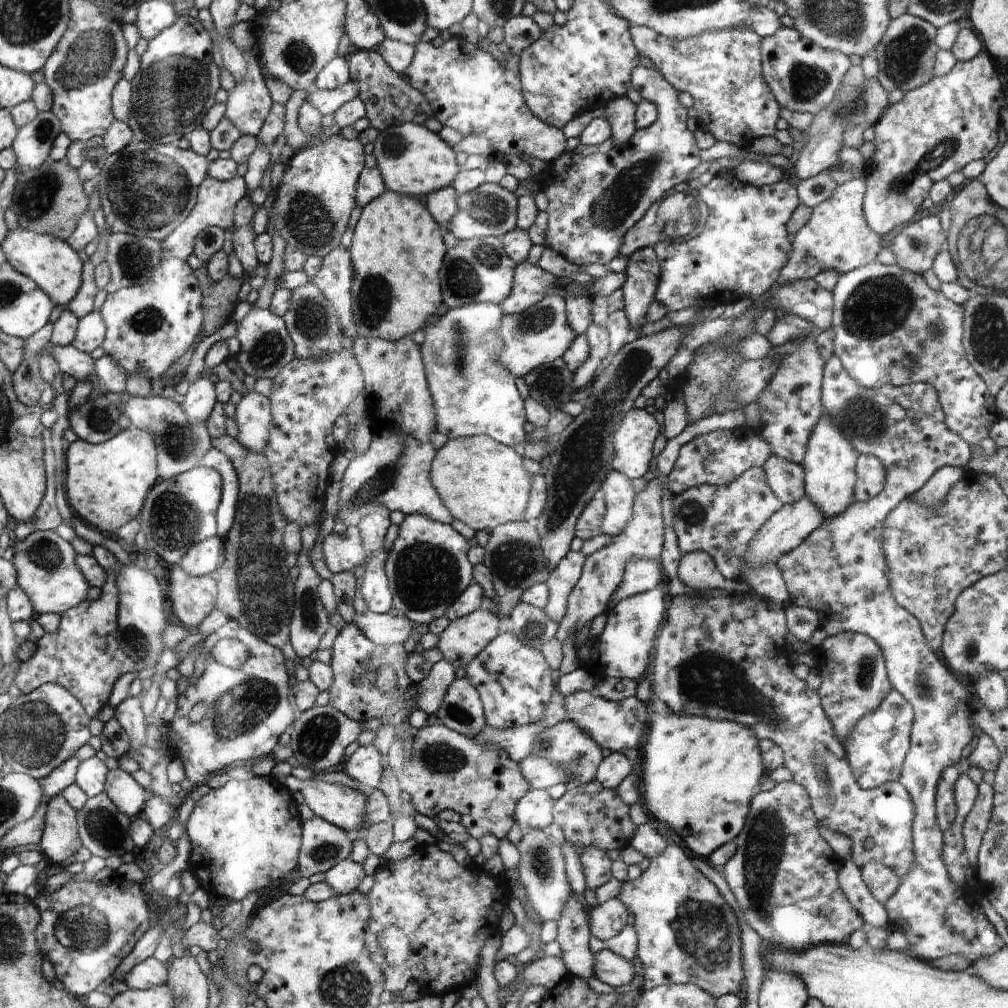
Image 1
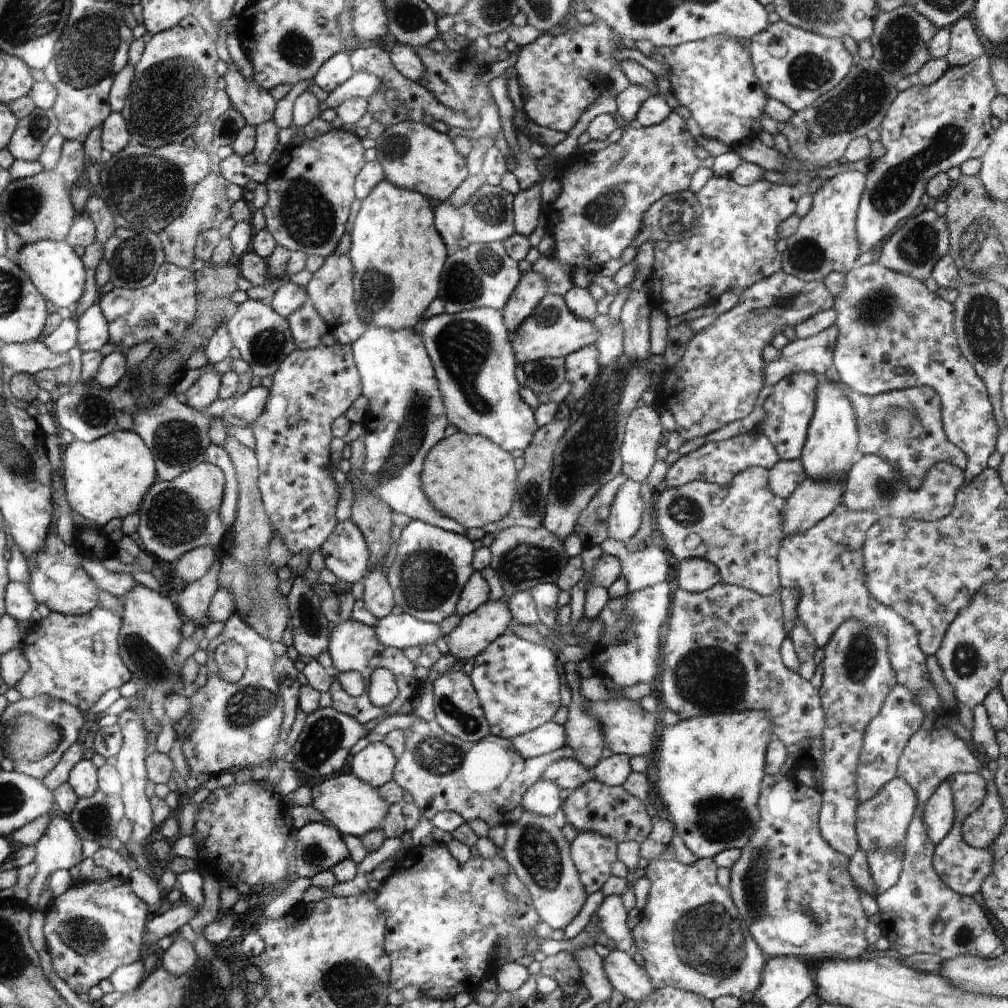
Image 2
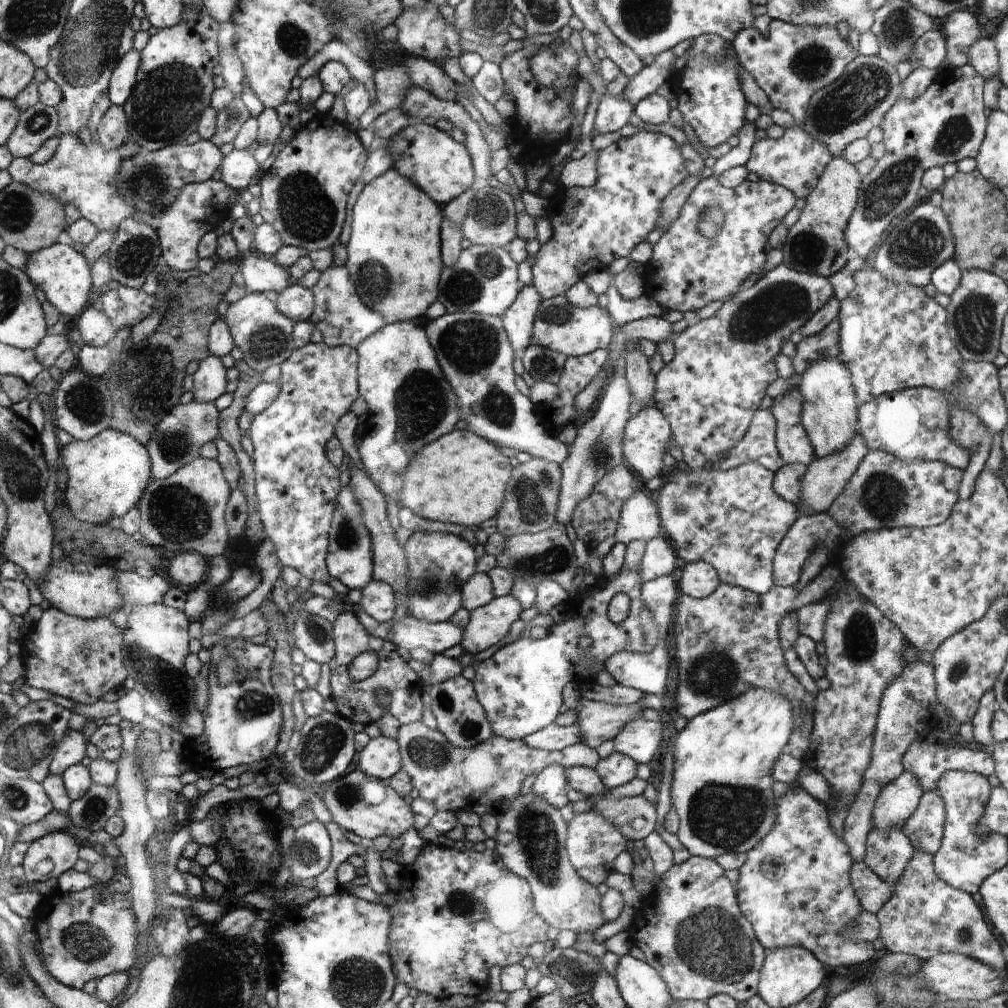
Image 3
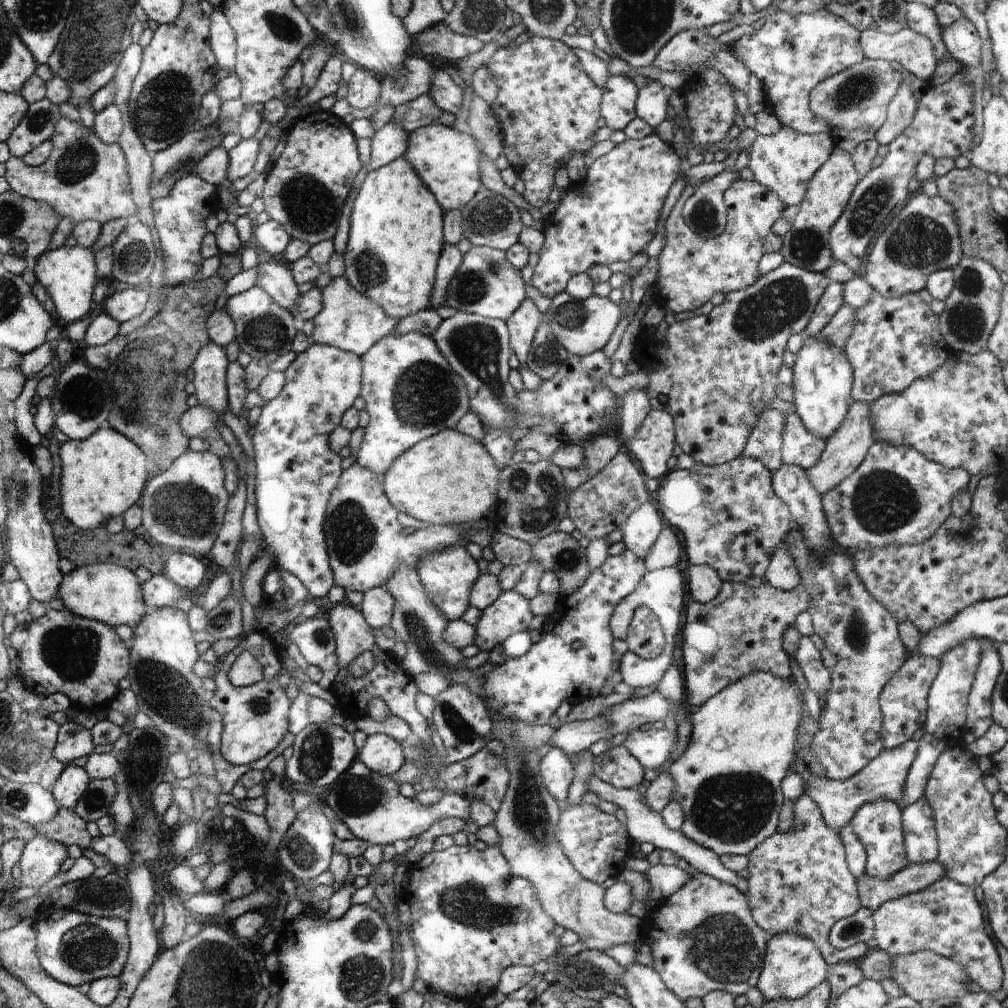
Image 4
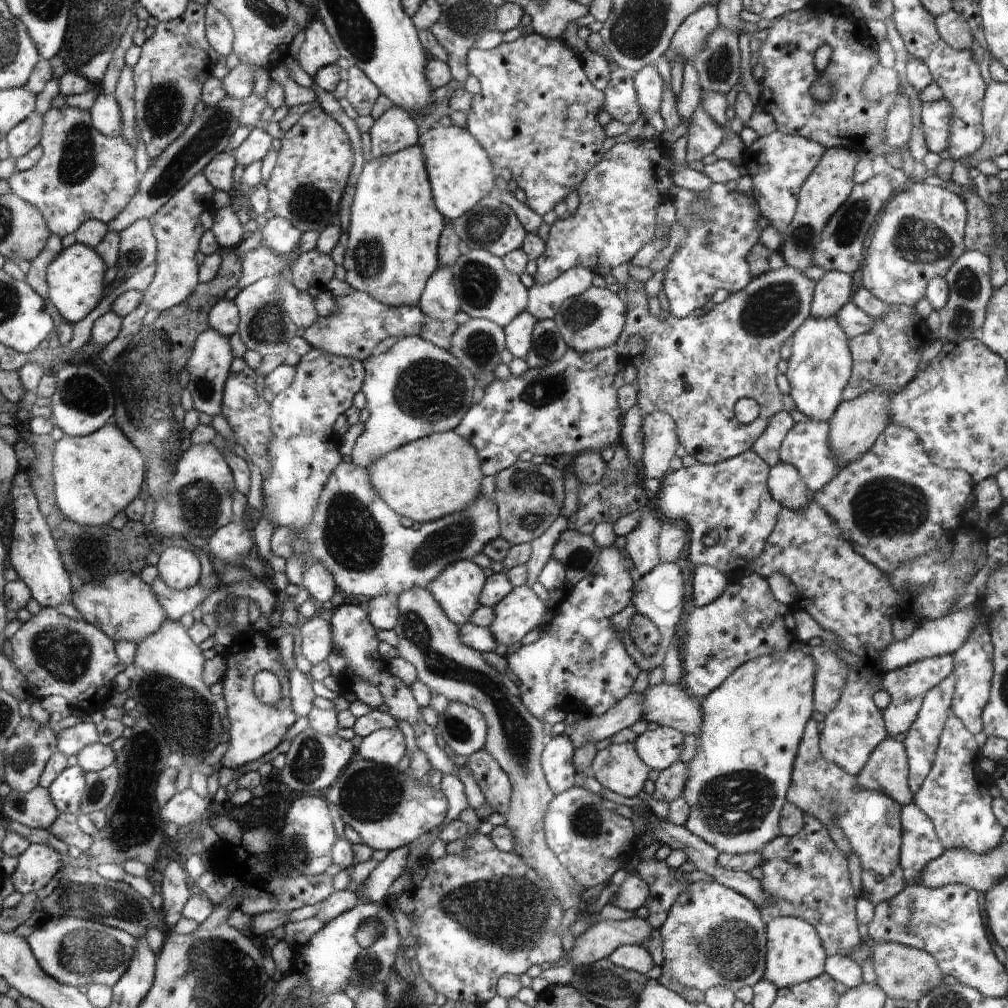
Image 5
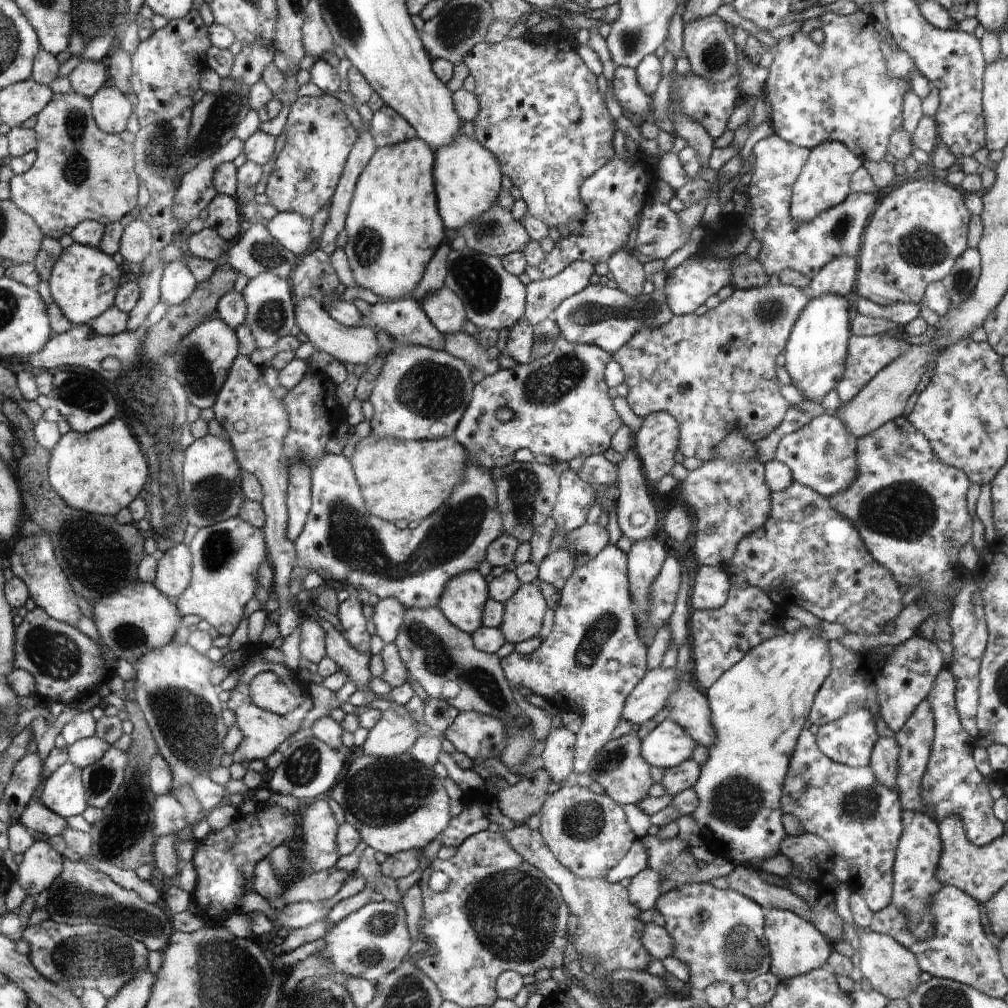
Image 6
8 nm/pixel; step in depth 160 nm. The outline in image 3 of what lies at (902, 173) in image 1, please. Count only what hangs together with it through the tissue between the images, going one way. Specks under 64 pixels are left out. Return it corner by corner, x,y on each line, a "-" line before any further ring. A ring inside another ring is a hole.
968,64
961,68
945,71
930,84
930,87
918,96
916,100
906,100
902,95
884,116
879,128
884,134
882,144
886,147
886,154
876,162
870,174
863,177
854,212
848,220
845,231
845,242
849,247
850,256
860,257
864,260
874,246
880,244
880,236
886,232
890,222
910,210
918,202
918,188
920,178
925,176
928,168
942,167
949,163
958,163
964,158
974,158
984,141
987,118
984,115
983,103
984,79

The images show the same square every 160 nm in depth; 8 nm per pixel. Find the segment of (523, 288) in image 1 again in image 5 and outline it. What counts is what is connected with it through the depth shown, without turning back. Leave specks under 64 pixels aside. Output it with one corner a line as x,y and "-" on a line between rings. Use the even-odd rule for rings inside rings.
524,310
504,328
506,348
510,350
514,358
526,360
526,356
532,347
536,322
536,318
528,310

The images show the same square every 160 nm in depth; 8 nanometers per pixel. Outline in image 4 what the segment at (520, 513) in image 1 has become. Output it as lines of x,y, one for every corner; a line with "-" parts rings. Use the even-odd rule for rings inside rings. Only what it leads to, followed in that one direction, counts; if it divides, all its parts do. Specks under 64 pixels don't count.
445,429
418,442
401,457
396,458
389,470
386,470
381,485
397,512
408,514
428,525
464,524
487,518
490,508
496,505
498,467
480,441
476,442
456,429

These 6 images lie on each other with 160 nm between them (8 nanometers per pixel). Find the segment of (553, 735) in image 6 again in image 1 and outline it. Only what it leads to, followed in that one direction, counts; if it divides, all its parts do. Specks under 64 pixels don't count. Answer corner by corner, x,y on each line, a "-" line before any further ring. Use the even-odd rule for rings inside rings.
530,788
518,801
518,824
522,829
548,829
553,822
553,804
548,790

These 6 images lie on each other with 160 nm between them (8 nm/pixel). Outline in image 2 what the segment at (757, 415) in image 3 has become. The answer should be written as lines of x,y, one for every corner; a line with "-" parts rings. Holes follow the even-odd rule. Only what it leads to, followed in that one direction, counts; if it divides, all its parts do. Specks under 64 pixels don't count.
758,423
751,431
723,441
708,441
697,450
682,455
667,468
662,486
677,489
692,481
706,481
726,486
738,473
742,473
750,467
764,467
770,470
779,460
776,447
770,442

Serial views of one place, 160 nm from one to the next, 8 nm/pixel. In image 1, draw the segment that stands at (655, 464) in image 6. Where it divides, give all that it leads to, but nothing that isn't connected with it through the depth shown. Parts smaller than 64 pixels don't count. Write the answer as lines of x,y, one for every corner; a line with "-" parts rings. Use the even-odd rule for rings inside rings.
634,407
625,414
624,420
613,438
616,456
614,471
625,474
629,479
640,478
648,470
652,458
652,444
660,434
660,426
652,413

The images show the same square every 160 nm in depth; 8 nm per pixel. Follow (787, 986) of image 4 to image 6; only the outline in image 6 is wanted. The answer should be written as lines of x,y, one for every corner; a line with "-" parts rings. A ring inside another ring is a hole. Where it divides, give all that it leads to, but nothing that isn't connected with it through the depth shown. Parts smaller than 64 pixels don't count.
772,908
770,914
765,915
765,922
765,936
771,950
770,972
780,981
820,969
832,955
831,942
811,922
806,922
793,911

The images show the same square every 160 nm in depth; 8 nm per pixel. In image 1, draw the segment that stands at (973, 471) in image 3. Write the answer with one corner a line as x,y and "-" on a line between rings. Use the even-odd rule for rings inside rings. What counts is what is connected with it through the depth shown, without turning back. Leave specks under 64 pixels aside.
878,260
872,261
869,265
852,269
848,273
842,273
838,278
833,290
833,326
835,337
833,340
833,354
842,362
850,376
857,380
863,387
870,389
880,388
882,385
891,384
892,386
902,386
910,383
928,383
931,384
938,393
942,410
945,414
946,426
958,434
964,442
971,446
972,454
979,449
979,440
988,437
988,430
996,420
1001,416
995,403
995,396
988,390
984,379
973,369
973,366
966,358
963,341
963,308
950,299
947,299
942,291
932,289
919,274
914,274
909,270
903,269
898,265
887,265

